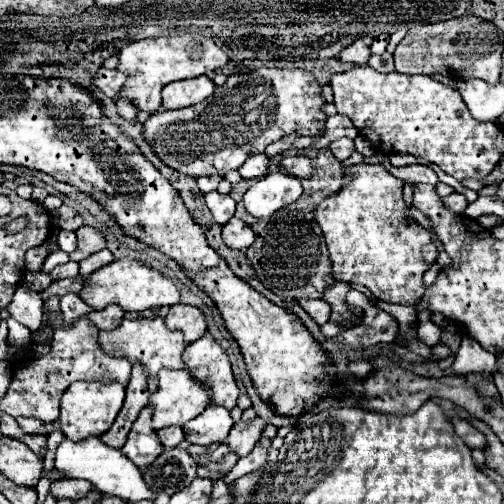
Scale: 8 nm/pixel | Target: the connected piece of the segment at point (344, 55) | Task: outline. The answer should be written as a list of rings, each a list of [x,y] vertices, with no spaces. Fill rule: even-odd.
[[[362,36],[358,38],[356,42],[352,42],[348,48],[344,48],[340,52],[340,60],[342,62],[350,62],[350,64],[368,64],[368,58],[370,58],[370,44],[372,44],[372,38],[368,36]]]

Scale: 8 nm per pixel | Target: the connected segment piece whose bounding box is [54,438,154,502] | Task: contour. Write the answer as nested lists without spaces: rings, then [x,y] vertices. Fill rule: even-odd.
[[[64,438],[56,448],[54,466],[66,478],[84,478],[84,480],[92,482],[102,494],[112,494],[112,496],[118,496],[126,502],[154,500],[154,492],[142,480],[142,474],[136,468],[136,464],[132,464],[122,454],[122,450],[110,448],[100,438],[88,438],[88,440],[80,440],[80,442],[72,442],[72,440]]]

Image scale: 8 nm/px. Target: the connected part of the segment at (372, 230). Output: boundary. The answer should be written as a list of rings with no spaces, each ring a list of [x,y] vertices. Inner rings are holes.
[[[352,164],[348,166],[352,180],[348,186],[330,194],[316,208],[316,222],[322,228],[332,272],[336,280],[346,280],[366,286],[378,300],[396,300],[396,304],[414,304],[424,292],[422,274],[436,260],[438,250],[432,242],[428,230],[406,220],[406,202],[404,202],[404,180],[392,176],[382,164]]]

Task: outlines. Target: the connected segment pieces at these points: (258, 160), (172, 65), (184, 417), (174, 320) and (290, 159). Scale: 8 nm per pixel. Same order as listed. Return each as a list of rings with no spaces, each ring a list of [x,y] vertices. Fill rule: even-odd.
[[[252,154],[240,168],[238,168],[242,178],[262,178],[268,174],[268,156],[266,154]]]
[[[184,34],[184,36],[170,36],[170,38],[146,38],[138,42],[130,42],[120,50],[120,64],[118,70],[128,74],[128,80],[118,94],[124,98],[130,98],[140,110],[144,112],[156,112],[162,104],[160,90],[162,86],[184,80],[184,78],[196,78],[202,74],[214,74],[218,68],[224,68],[228,64],[228,54],[214,42],[214,38],[206,38],[200,34]]]
[[[186,368],[182,370],[160,370],[158,372],[158,392],[150,396],[150,404],[154,406],[154,416],[152,416],[152,428],[160,430],[166,426],[184,426],[188,420],[204,412],[204,408],[212,402],[212,388],[208,384],[198,382],[196,376],[190,376]]]
[[[174,304],[166,314],[168,328],[178,328],[184,332],[184,340],[192,344],[200,336],[206,334],[206,318],[204,312],[190,304]]]
[[[298,154],[298,156],[284,156],[282,162],[280,162],[280,166],[282,166],[288,174],[298,176],[298,178],[308,178],[308,176],[312,176],[312,172],[314,172],[312,158],[302,156],[302,154]]]

